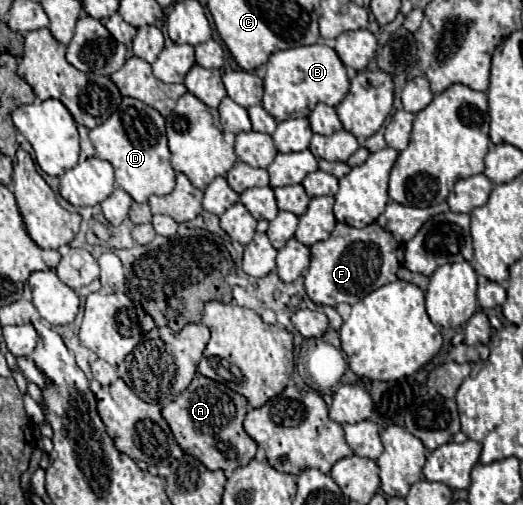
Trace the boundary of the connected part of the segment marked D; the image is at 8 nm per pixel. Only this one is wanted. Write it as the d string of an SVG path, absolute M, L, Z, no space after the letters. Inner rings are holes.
M122 98L118 110L100 126L90 130L90 140L100 160L108 160L116 172L116 184L124 188L136 202L146 202L152 194L162 196L174 190L174 170L164 130L164 118L152 106Z

